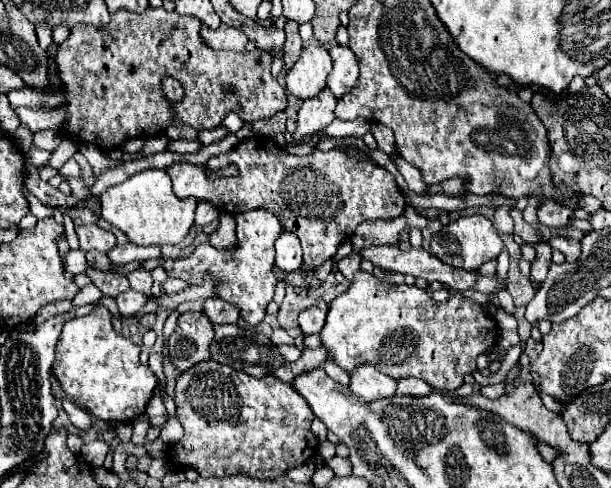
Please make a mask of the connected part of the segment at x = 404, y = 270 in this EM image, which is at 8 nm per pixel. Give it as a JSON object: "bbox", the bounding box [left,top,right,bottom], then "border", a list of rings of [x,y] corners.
{"bbox":[361,246,477,290],"border":[[[373,246],[361,252],[365,260],[371,260],[375,268],[381,268],[389,274],[411,274],[415,278],[425,278],[427,282],[439,280],[449,284],[451,288],[467,290],[473,288],[477,272],[463,272],[459,268],[451,268],[449,264],[439,262],[427,250],[411,248],[403,252],[397,246]]]}

